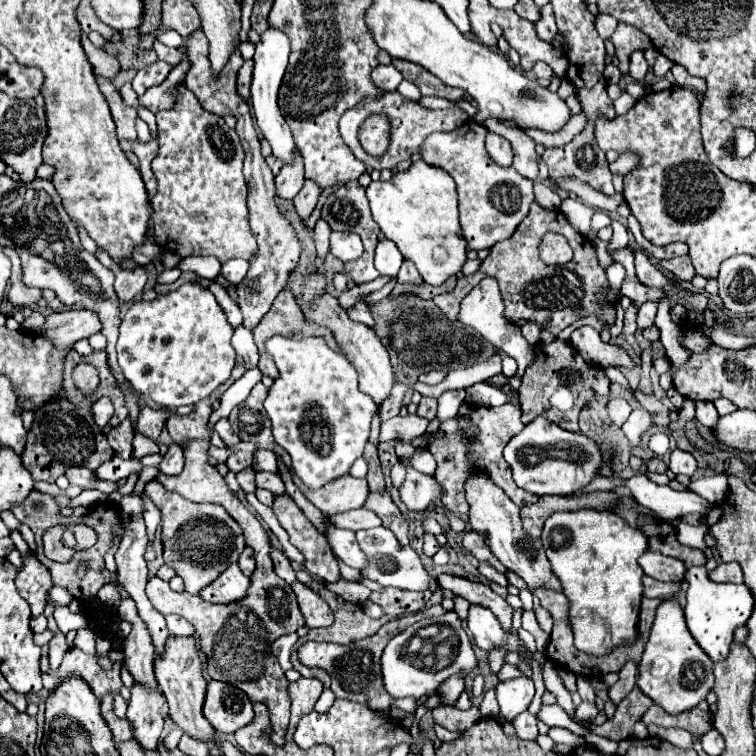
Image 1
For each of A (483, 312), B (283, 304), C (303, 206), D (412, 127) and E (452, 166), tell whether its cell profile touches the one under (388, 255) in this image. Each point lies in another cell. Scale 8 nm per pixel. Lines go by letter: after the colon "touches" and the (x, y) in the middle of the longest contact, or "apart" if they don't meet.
A: apart
B: apart
C: apart
D: apart
E: apart

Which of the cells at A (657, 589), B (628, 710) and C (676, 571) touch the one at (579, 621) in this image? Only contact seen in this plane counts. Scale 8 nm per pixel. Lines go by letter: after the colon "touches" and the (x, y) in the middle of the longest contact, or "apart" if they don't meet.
A: touches (642, 584)
B: apart
C: touches (639, 563)

